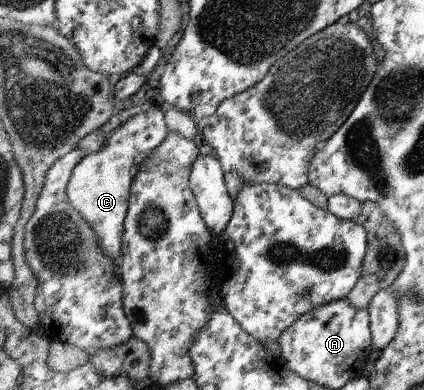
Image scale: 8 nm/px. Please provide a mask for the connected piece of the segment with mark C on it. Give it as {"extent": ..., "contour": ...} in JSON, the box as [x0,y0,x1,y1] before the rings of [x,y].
{"extent":[69,108,171,275],"contour":[[[150,108],[149,111],[140,113],[130,117],[130,119],[122,119],[122,123],[118,128],[112,132],[113,137],[104,149],[104,152],[86,157],[83,159],[83,163],[75,170],[75,174],[71,180],[71,186],[69,187],[69,199],[72,206],[92,225],[94,231],[99,236],[101,247],[104,249],[106,256],[111,256],[111,259],[116,261],[118,265],[118,275],[121,271],[121,263],[125,253],[124,250],[124,237],[127,218],[131,211],[132,191],[135,187],[136,177],[136,165],[137,159],[142,153],[152,152],[160,148],[165,140],[169,139],[171,135],[170,129],[168,129],[167,118],[162,111],[158,111],[155,108]]]}

